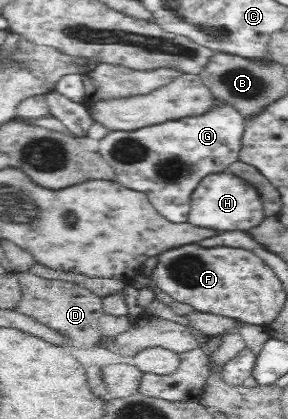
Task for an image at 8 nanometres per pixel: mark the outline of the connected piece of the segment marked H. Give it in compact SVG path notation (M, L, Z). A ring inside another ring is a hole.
M231 172L217 174L207 174L201 178L193 194L191 194L191 204L188 222L199 228L222 231L243 230L259 226L267 216L265 216L264 203L257 188Z

